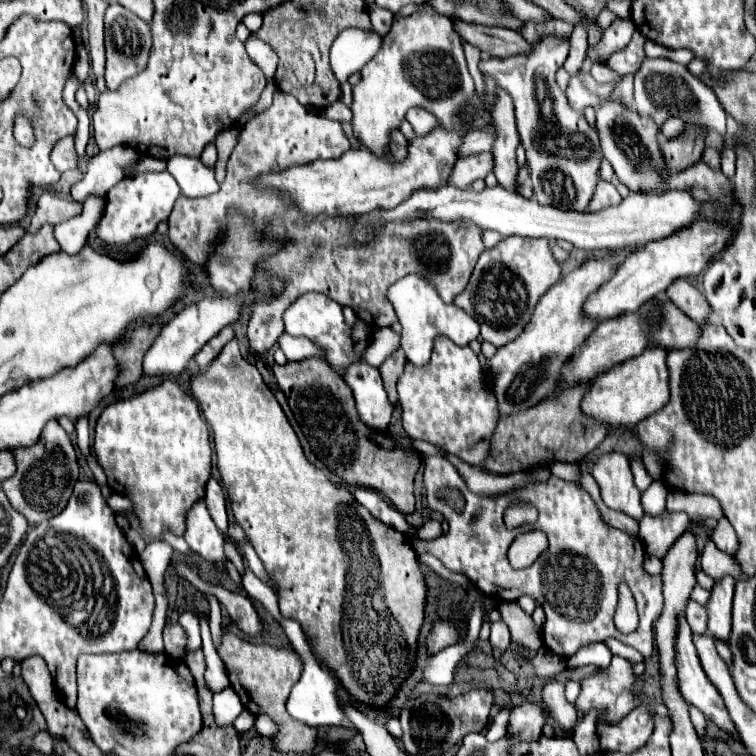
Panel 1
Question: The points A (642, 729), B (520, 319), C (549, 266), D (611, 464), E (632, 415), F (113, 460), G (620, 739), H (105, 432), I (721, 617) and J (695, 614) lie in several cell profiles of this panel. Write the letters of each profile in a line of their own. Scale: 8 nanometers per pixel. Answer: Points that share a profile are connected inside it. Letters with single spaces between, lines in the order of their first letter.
A G
B C
D
E
F H
I
J

